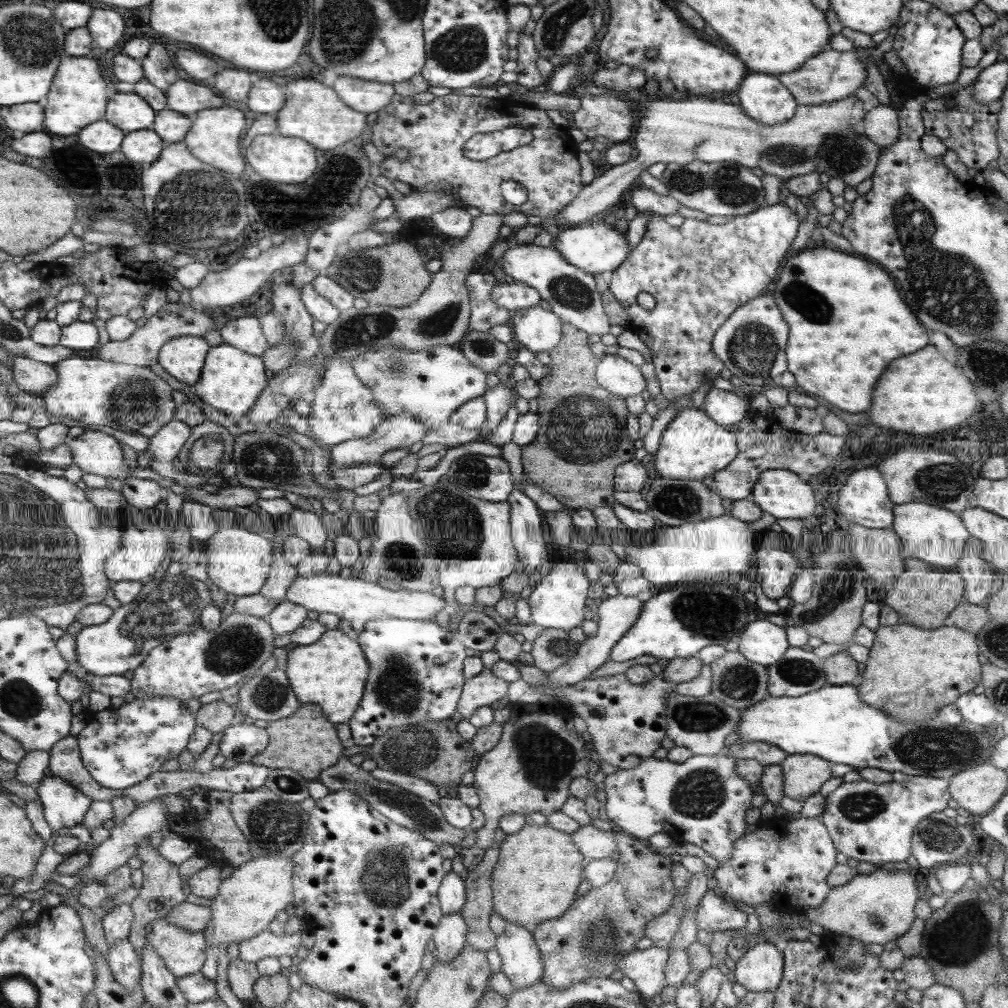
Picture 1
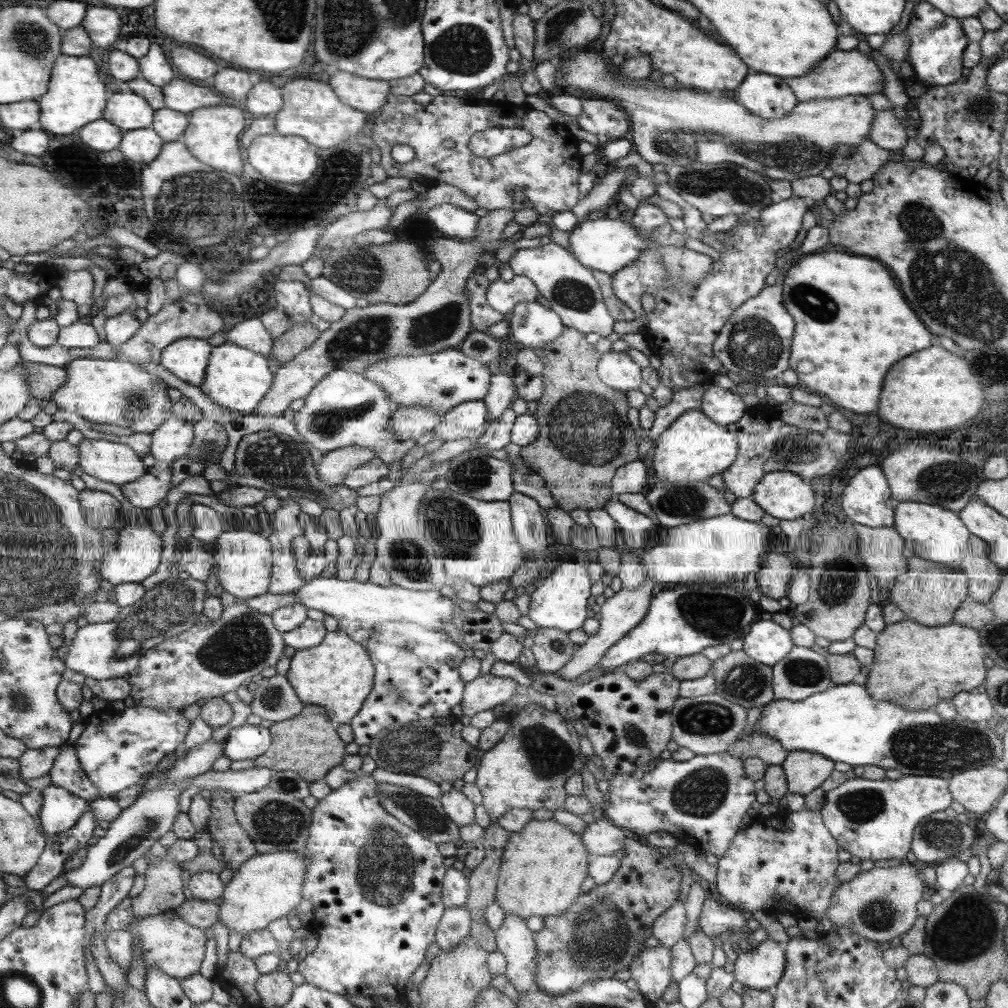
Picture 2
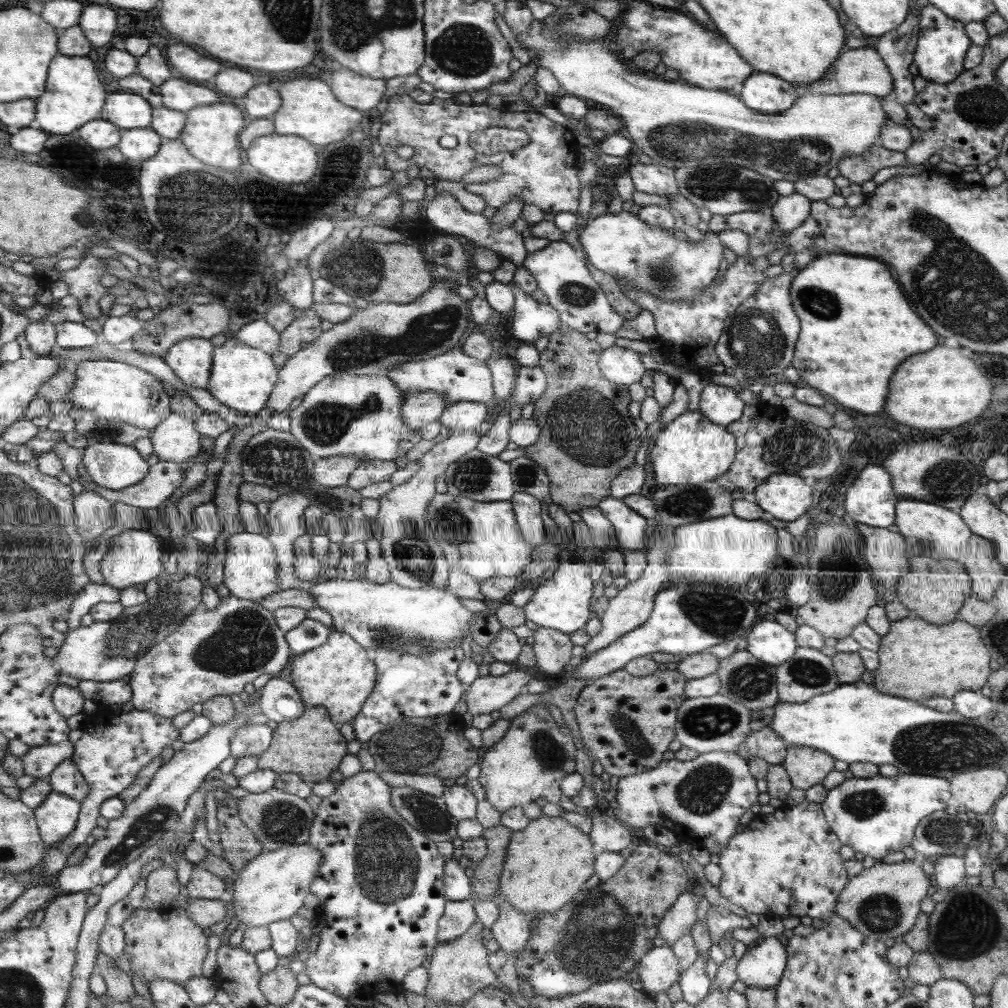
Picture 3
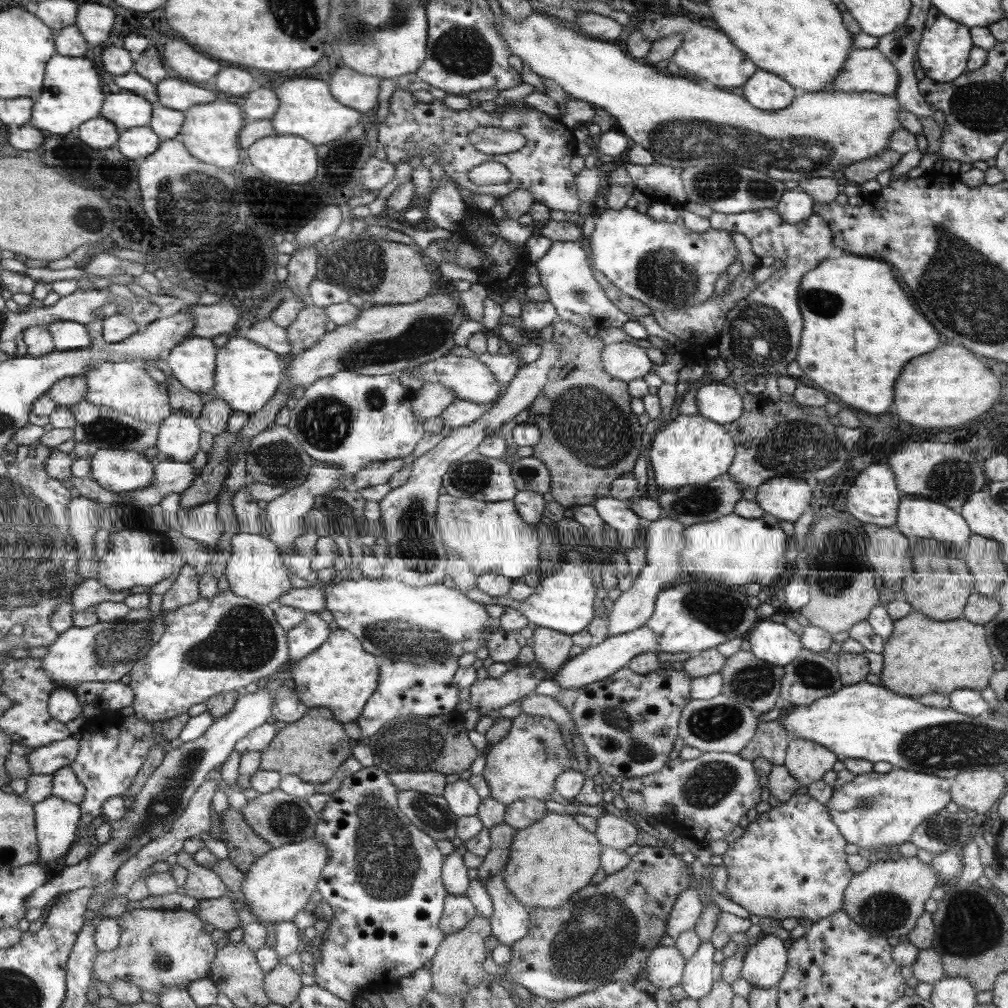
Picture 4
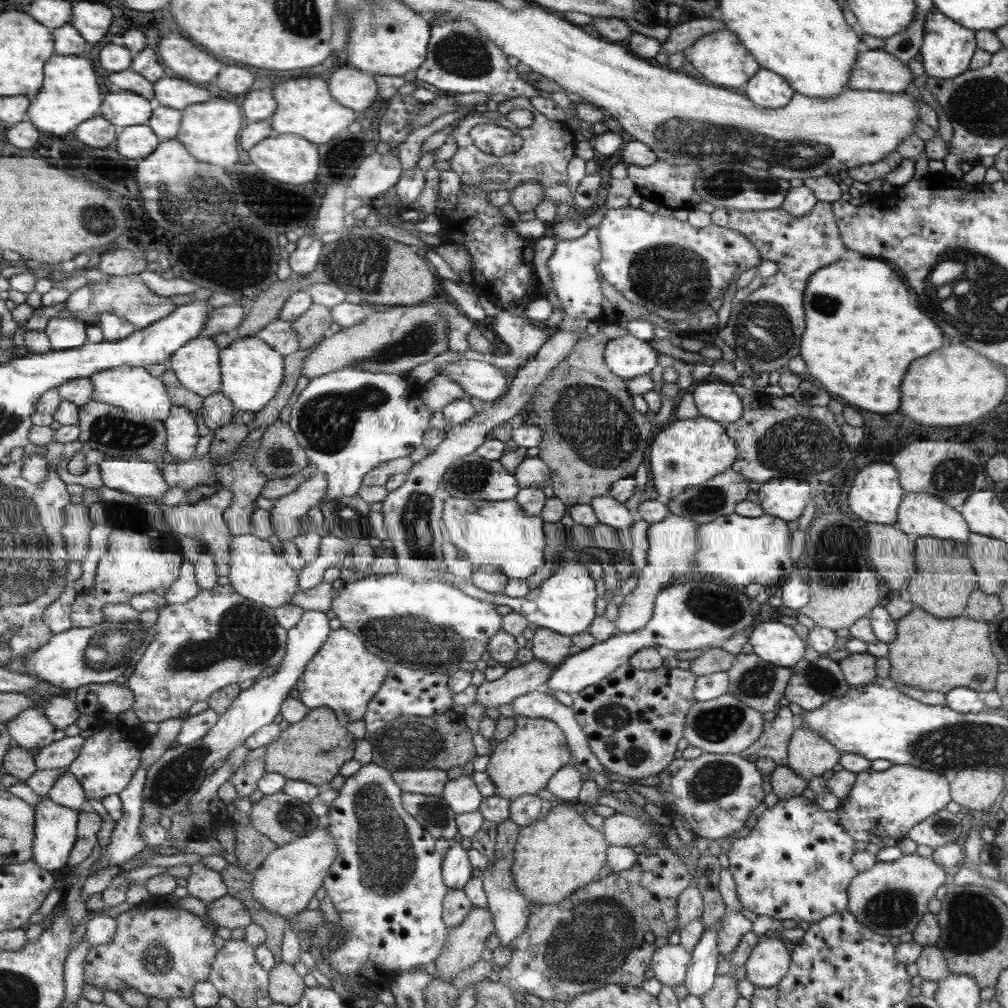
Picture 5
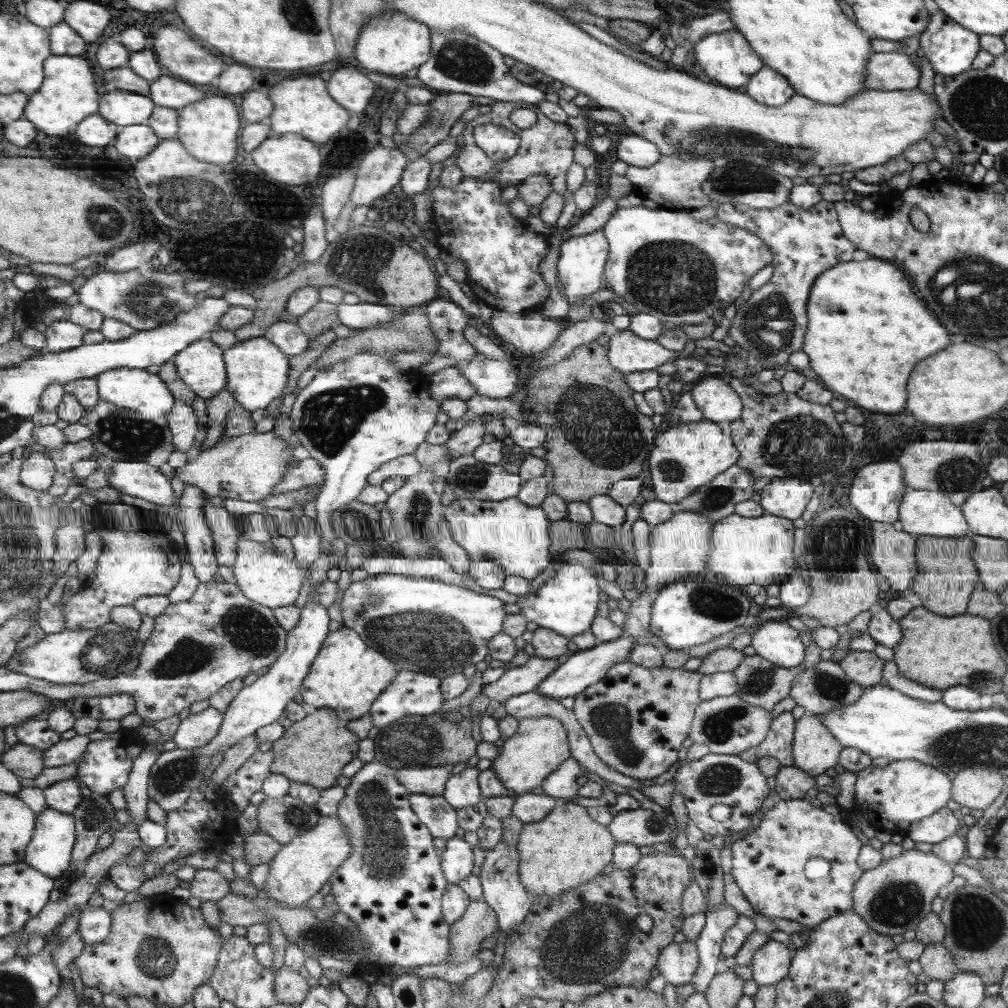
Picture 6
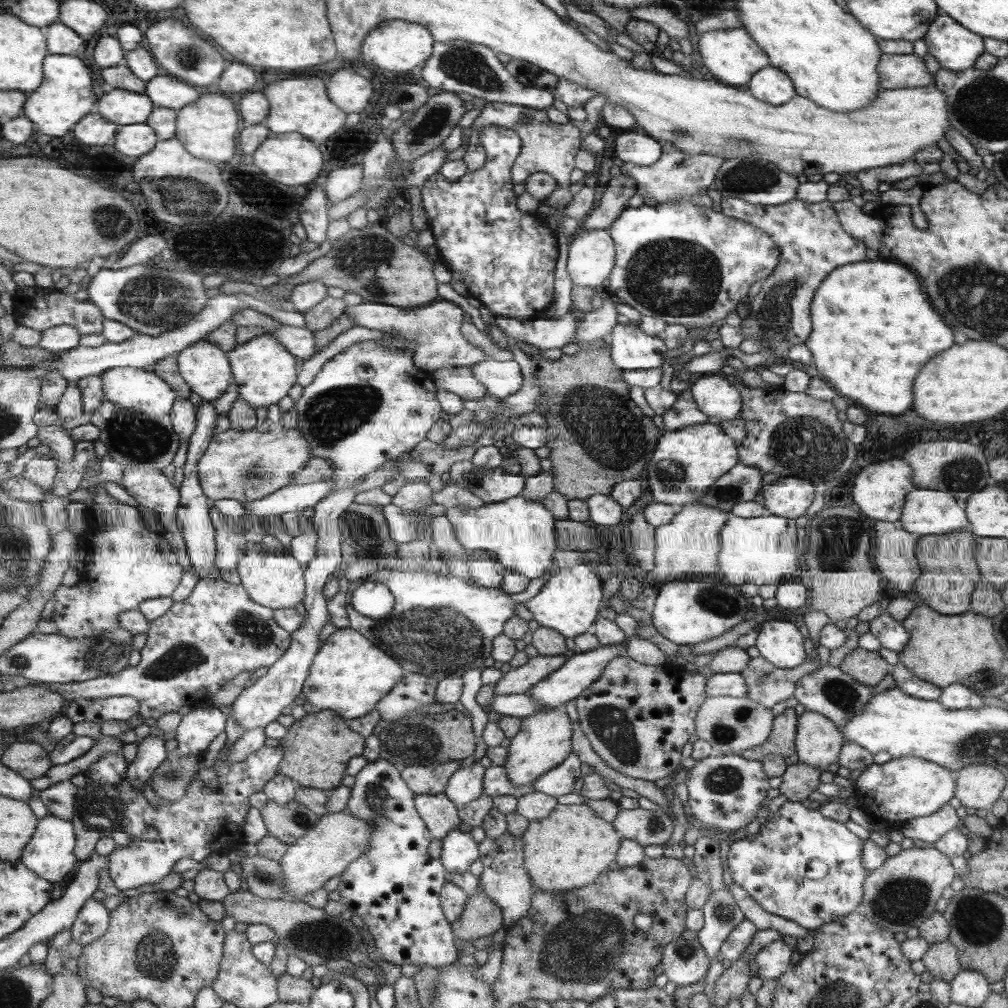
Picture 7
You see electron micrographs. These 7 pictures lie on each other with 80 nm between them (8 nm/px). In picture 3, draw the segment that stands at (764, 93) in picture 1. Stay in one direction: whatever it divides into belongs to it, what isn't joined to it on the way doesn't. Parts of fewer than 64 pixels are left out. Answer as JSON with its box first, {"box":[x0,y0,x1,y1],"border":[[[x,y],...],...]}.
{"box":[737,72,798,114],"border":[[[753,72],[737,94],[747,108],[763,114],[779,114],[798,98],[794,86],[771,73]]]}

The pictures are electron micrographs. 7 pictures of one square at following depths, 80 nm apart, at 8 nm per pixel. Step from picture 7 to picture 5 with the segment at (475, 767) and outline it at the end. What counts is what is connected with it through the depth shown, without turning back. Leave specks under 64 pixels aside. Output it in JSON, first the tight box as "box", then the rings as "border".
{"box":[441,775,483,815],"border":[[[459,775],[455,779],[449,779],[441,796],[456,815],[475,812],[483,797],[470,775]]]}

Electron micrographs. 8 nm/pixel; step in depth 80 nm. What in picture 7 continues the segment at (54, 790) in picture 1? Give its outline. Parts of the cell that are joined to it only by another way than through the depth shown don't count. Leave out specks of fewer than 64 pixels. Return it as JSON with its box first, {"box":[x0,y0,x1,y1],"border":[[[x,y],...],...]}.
{"box":[22,812,78,882],"border":[[[51,812],[40,819],[38,830],[35,831],[31,842],[27,845],[22,856],[22,861],[36,875],[53,882],[61,882],[69,872],[77,870],[78,856],[75,854],[78,837],[75,823],[53,815]]]}

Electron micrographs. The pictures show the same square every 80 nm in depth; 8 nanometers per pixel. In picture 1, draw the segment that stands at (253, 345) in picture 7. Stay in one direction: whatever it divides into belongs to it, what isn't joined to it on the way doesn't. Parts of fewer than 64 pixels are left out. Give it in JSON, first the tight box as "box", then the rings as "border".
{"box":[194,342,266,416],"border":[[[227,342],[211,347],[202,370],[202,378],[194,384],[194,392],[209,406],[225,414],[246,416],[266,387],[265,365],[261,357],[251,356]]]}

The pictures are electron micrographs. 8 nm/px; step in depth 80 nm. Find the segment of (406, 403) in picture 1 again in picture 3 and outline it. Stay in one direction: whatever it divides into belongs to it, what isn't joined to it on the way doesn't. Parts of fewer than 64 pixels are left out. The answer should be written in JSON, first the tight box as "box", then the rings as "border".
{"box":[384,348,493,404],"border":[[[453,348],[433,358],[399,363],[398,366],[388,368],[384,375],[397,384],[398,392],[401,392],[403,400],[409,394],[430,390],[438,394],[445,404],[463,401],[486,404],[491,400],[493,394],[489,371],[490,368],[487,368],[484,361],[467,356],[459,348]]]}

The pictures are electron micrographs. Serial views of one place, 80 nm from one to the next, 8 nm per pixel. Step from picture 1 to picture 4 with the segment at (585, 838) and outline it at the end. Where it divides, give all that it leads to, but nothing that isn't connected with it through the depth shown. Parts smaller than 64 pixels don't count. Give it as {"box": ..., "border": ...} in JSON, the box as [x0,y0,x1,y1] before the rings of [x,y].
{"box":[593,809,637,850],"border":[[[611,809],[596,818],[593,833],[598,839],[599,846],[615,850],[624,850],[637,838],[637,828],[631,821]]]}

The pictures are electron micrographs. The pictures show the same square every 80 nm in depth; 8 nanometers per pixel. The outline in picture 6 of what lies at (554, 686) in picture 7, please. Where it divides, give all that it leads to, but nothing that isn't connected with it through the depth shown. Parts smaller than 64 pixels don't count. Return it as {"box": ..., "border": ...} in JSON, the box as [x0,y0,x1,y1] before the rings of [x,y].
{"box":[535,634,635,700],"border":[[[622,634],[608,643],[594,644],[591,648],[569,654],[546,679],[538,684],[535,691],[553,700],[578,695],[587,687],[598,683],[612,666],[625,661],[635,641],[634,638]]]}

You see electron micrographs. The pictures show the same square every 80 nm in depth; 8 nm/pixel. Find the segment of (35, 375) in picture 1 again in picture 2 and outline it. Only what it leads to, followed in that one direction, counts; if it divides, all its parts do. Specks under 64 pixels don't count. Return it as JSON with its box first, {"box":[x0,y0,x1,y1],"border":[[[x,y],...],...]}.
{"box":[24,361,67,400],"border":[[[24,361],[28,368],[26,378],[30,393],[34,398],[51,400],[53,393],[57,393],[59,388],[67,382],[67,369]]]}

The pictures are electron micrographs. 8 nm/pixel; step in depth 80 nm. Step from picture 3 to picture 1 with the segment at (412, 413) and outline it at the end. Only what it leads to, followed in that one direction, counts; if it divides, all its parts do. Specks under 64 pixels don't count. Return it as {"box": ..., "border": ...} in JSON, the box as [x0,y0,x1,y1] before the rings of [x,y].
{"box":[329,414,427,476],"border":[[[394,414],[387,417],[381,424],[375,427],[374,434],[367,436],[366,439],[361,440],[347,440],[346,443],[335,444],[331,447],[329,456],[329,476],[332,470],[341,470],[347,466],[357,466],[357,464],[376,464],[379,462],[380,456],[391,450],[400,450],[411,447],[423,439],[427,434],[427,426],[421,425],[417,419],[413,419],[410,414]]]}

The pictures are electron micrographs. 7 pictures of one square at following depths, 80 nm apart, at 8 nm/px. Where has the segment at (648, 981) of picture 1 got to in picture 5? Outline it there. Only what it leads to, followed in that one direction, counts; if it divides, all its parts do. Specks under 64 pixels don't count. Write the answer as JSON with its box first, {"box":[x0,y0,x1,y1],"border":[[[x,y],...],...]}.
{"box":[651,945,692,987],"border":[[[663,945],[654,953],[654,962],[651,964],[652,978],[661,986],[674,987],[686,980],[687,968],[691,964],[692,950],[683,949],[683,946]]]}

